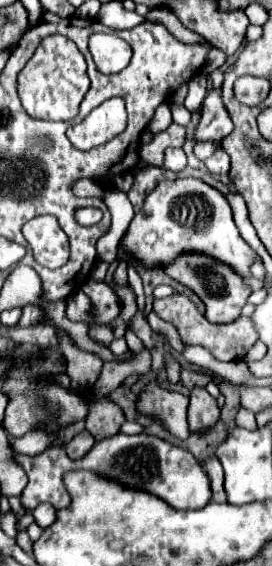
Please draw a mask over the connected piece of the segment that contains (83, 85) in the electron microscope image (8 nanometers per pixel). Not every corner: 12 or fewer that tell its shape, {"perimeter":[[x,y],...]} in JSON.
{"perimeter":[[48,36],[18,74],[38,120],[72,120],[88,92],[86,62]]}

